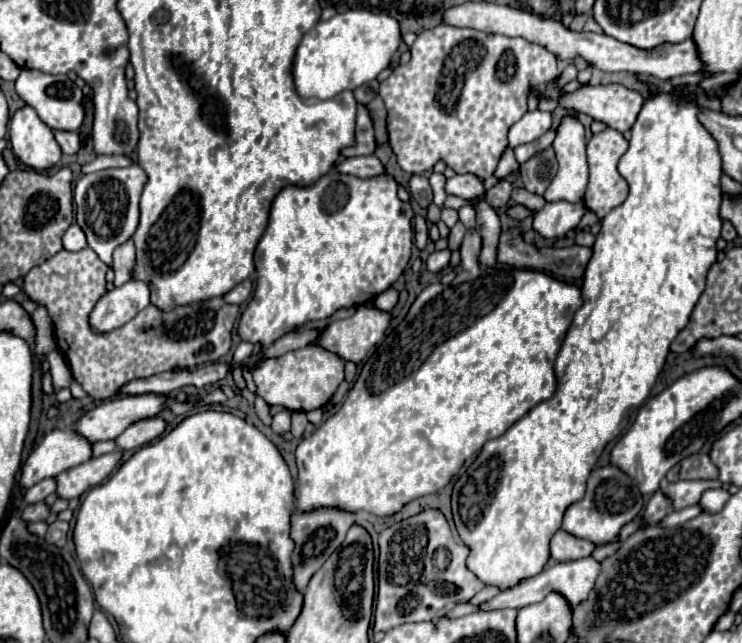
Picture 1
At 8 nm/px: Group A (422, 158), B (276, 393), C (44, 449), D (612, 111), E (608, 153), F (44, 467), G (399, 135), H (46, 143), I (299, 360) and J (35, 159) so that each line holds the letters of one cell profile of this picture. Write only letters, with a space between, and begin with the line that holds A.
A G
B I
C F
D
E
H J

